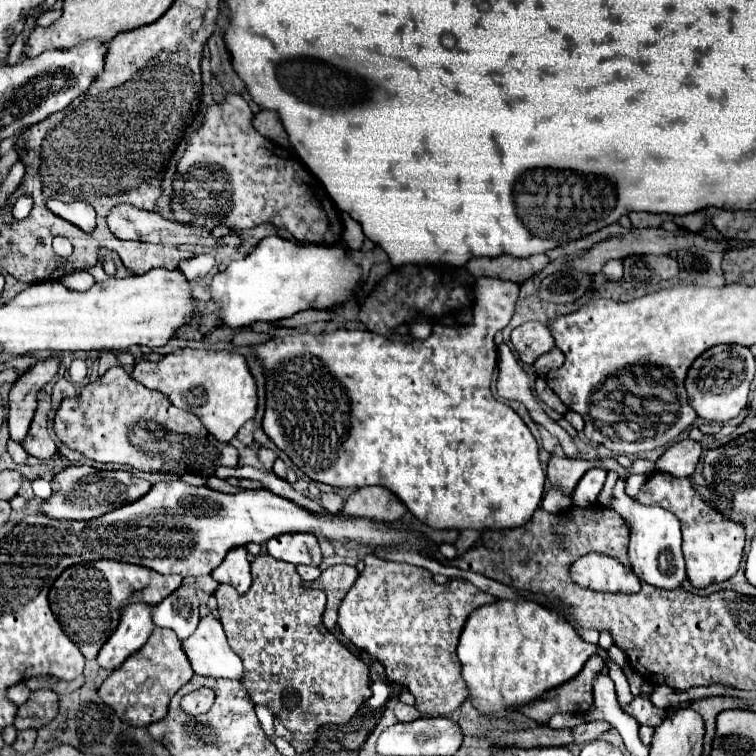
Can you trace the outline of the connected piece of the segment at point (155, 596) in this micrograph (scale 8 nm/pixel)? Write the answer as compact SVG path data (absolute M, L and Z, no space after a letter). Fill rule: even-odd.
M99 559L99 561L67 567L55 579L49 591L49 605L55 619L67 633L67 637L81 649L83 657L95 659L99 649L115 631L121 609L125 605L139 603L139 601L157 605L159 601L169 597L169 593L173 593L181 583L183 577L177 575L161 575L147 567L121 563L113 559Z

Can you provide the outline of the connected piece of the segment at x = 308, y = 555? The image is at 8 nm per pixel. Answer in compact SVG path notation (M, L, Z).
M285 533L285 537L275 537L273 541L267 543L267 553L273 559L287 561L293 565L319 565L321 563L321 551L319 551L317 537L311 533Z

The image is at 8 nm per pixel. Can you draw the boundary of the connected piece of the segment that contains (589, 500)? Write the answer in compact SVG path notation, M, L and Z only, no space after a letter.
M589 469L581 481L577 483L575 491L573 491L573 505L575 507L581 507L581 509L587 509L589 505L595 503L597 495L601 493L603 489L603 483L605 483L605 477L607 477L607 471L605 469Z

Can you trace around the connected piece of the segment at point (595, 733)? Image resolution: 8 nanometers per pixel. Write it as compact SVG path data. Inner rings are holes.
M605 721L581 723L573 729L573 745L583 745L583 743L589 743L589 741L595 741L607 729L611 729L611 725L605 723Z

